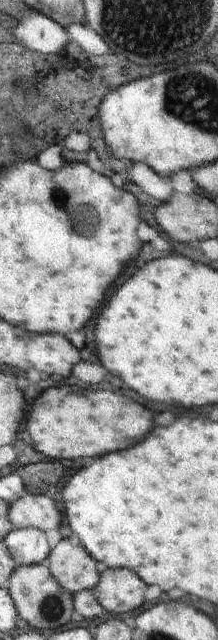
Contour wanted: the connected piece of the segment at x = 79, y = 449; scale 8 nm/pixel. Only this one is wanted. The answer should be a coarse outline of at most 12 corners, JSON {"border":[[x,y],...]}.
{"border":[[47,389],[27,431],[51,459],[129,449],[153,413],[113,391]]}

